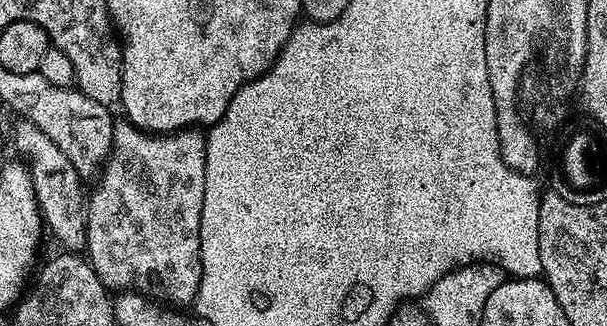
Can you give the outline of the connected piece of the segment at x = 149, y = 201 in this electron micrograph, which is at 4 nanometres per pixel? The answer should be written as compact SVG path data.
M126 122L116 123L113 130L113 142L111 153L107 155L107 161L103 163L98 173L99 185L95 193L90 193L85 204L87 214L87 247L86 259L91 262L91 269L101 278L101 282L109 290L130 290L146 296L164 306L183 306L179 304L194 305L195 295L201 286L201 206L205 206L205 150L207 149L207 137L199 130L184 130L181 132L169 132L156 134L143 132L140 128Z

